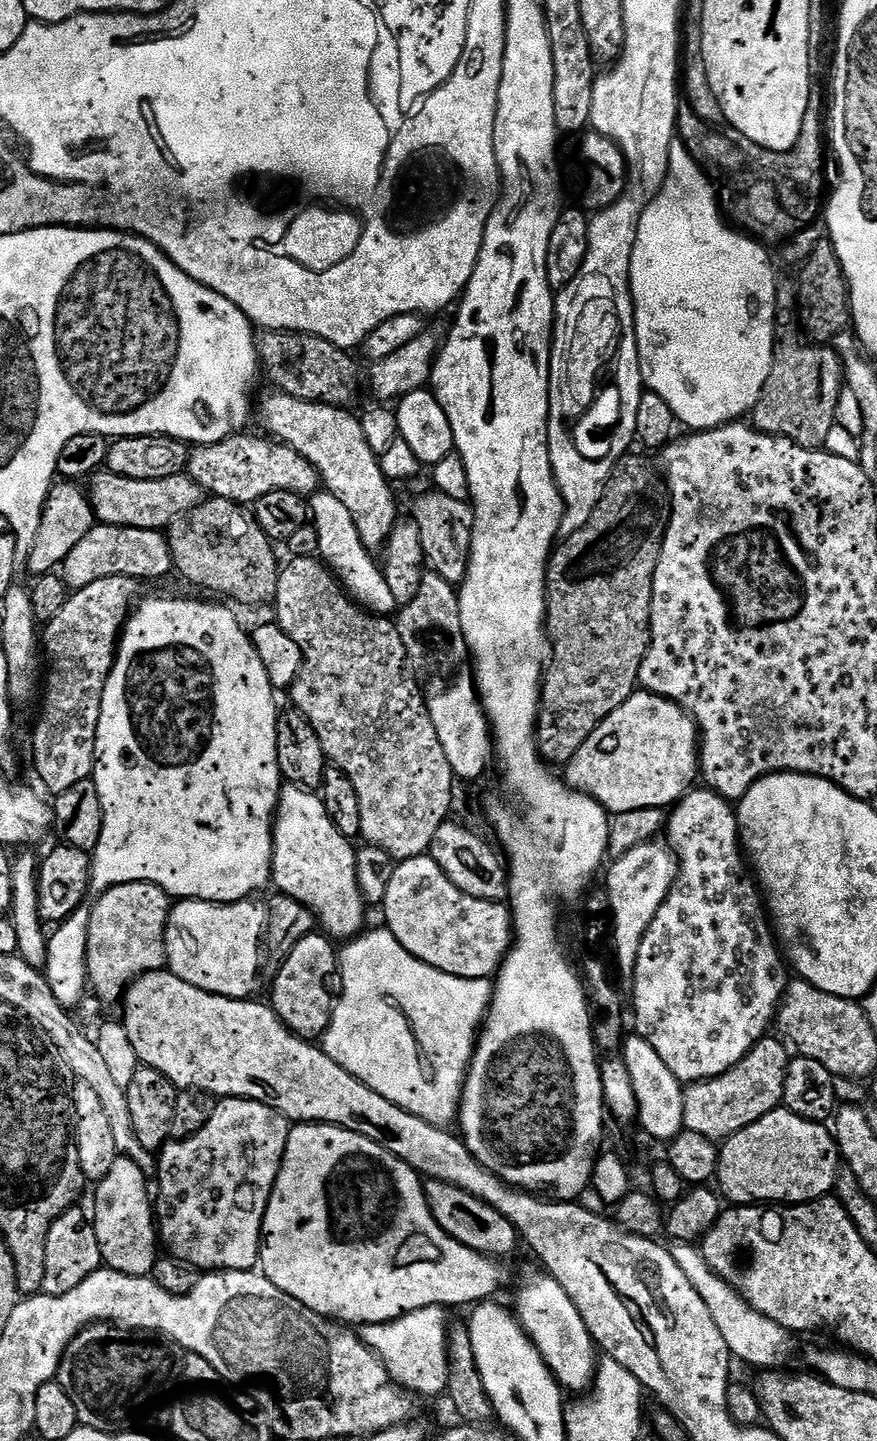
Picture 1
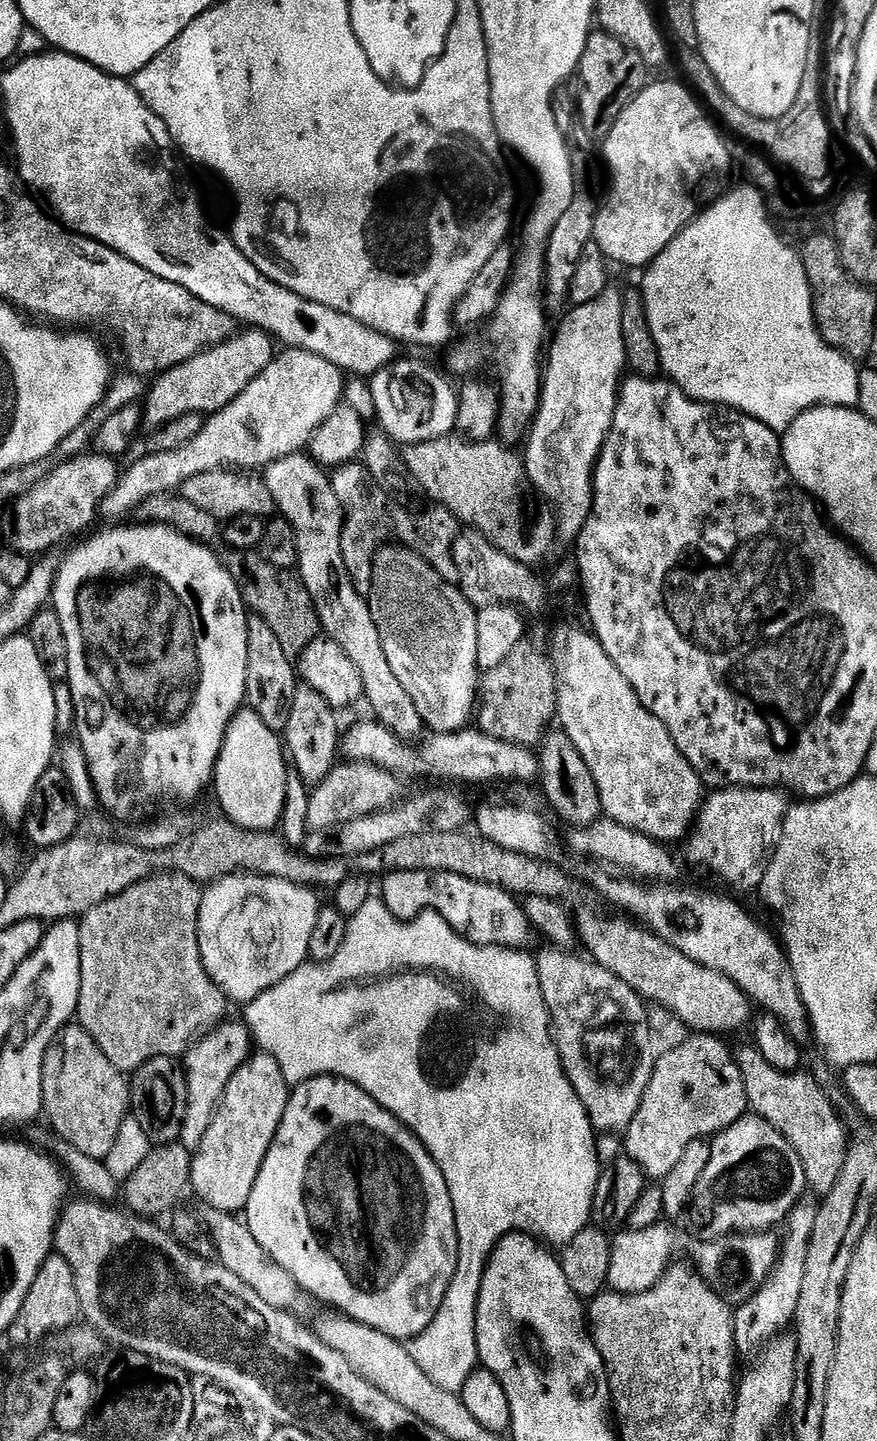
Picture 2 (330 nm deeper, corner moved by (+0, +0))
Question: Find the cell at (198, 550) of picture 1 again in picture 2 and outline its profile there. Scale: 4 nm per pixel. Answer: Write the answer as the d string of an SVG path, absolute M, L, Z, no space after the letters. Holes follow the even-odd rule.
M228 550L225 553L222 561L236 585L240 587L245 605L255 615L260 616L266 622L266 626L270 626L270 630L274 630L278 642L282 642L282 646L289 654L298 654L306 650L306 646L310 646L310 642L314 642L316 637L321 635L322 629L312 595L306 590L299 575L270 566L270 562L263 560L256 550Z

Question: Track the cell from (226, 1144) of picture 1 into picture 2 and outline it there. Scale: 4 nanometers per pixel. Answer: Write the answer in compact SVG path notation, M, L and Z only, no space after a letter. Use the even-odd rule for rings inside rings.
M257 1051L230 1078L230 1086L222 1094L210 1130L194 1150L191 1191L196 1191L204 1206L219 1212L240 1214L247 1209L254 1182L266 1162L266 1154L278 1134L282 1114L286 1114L290 1086L282 1078L278 1062L270 1054Z

